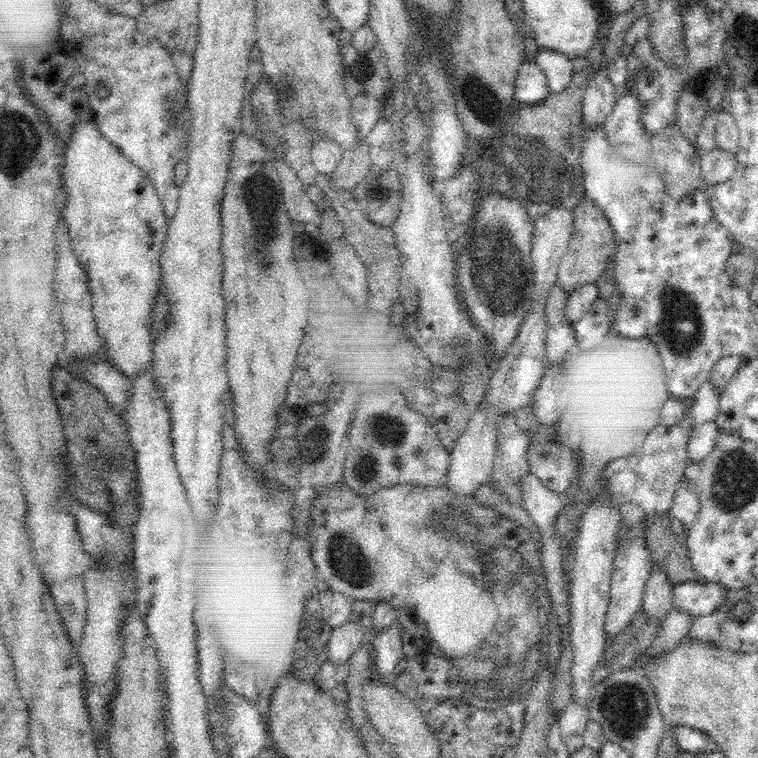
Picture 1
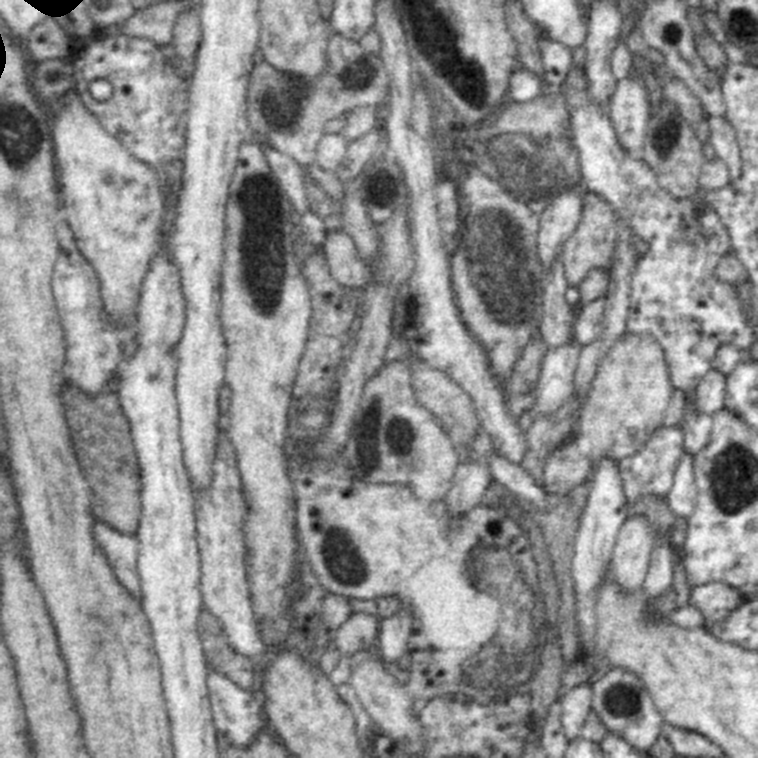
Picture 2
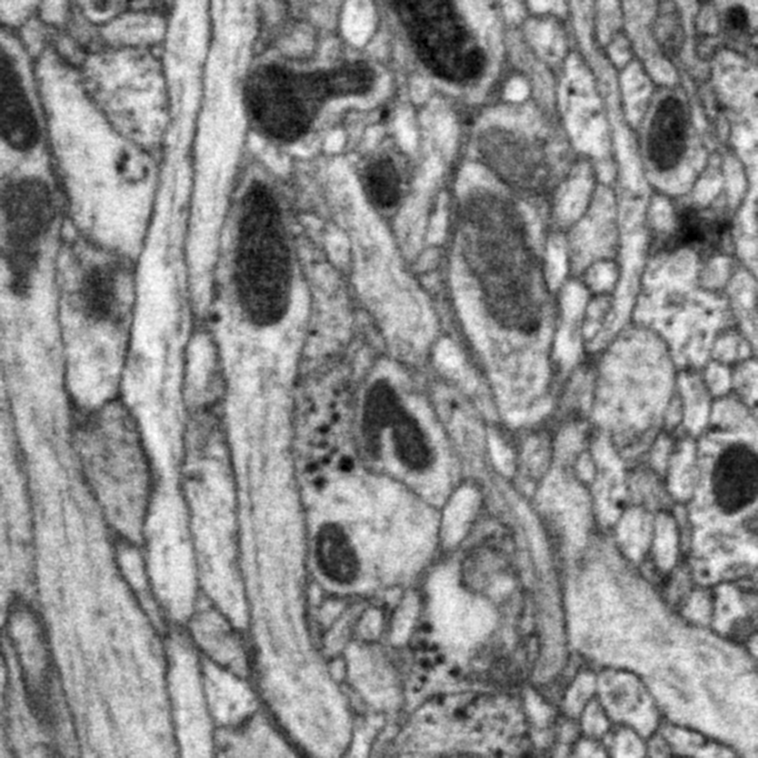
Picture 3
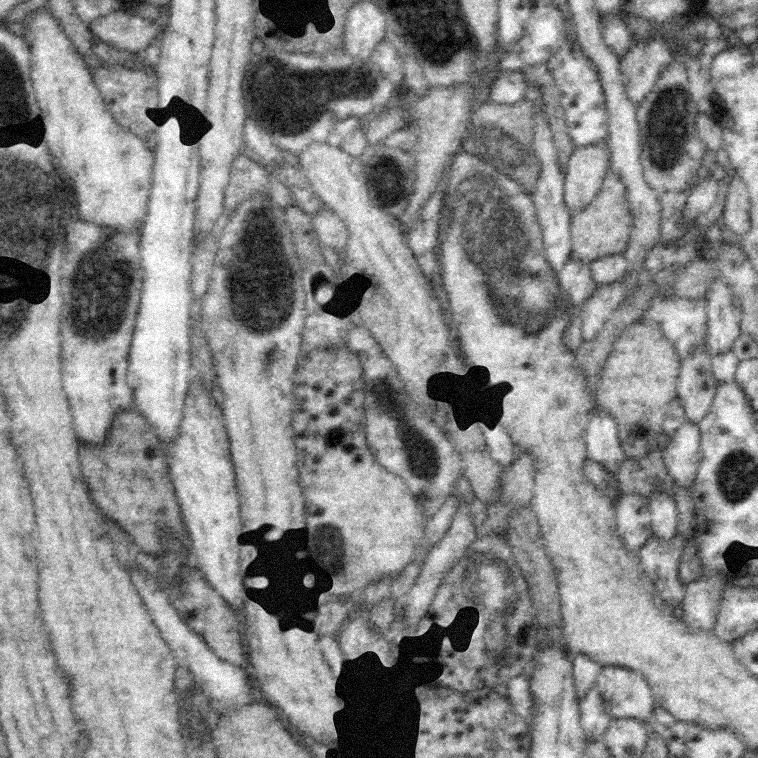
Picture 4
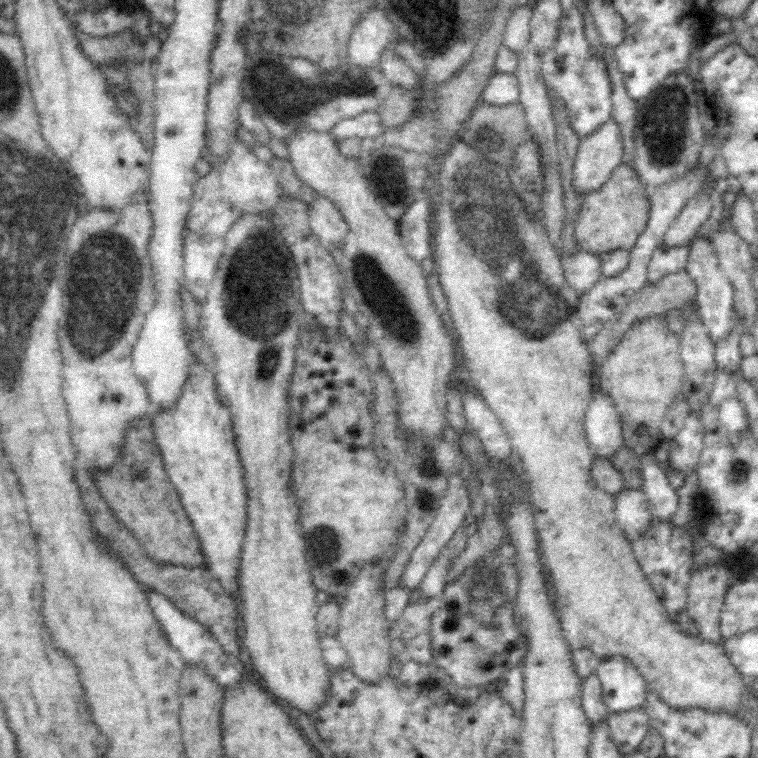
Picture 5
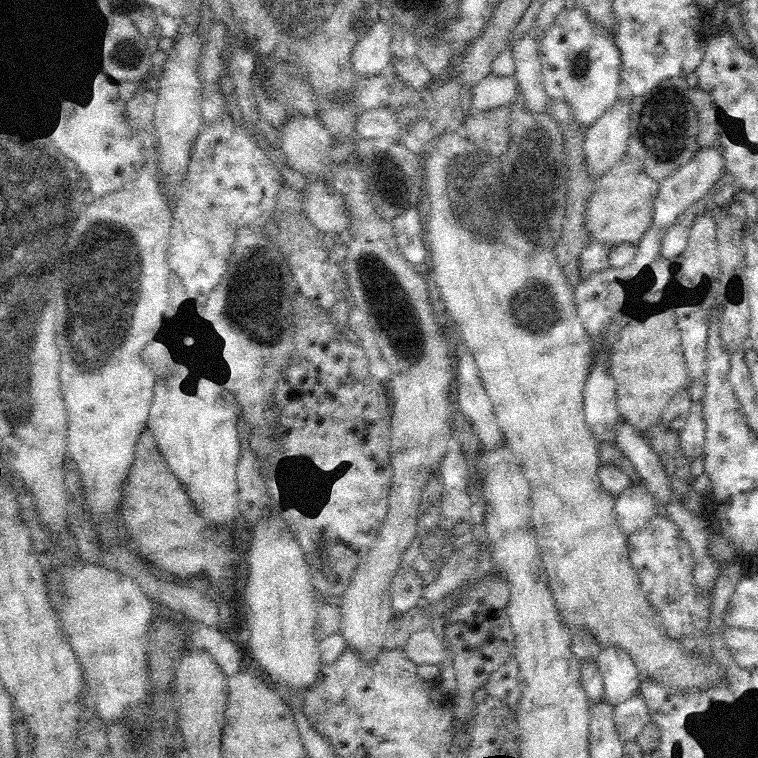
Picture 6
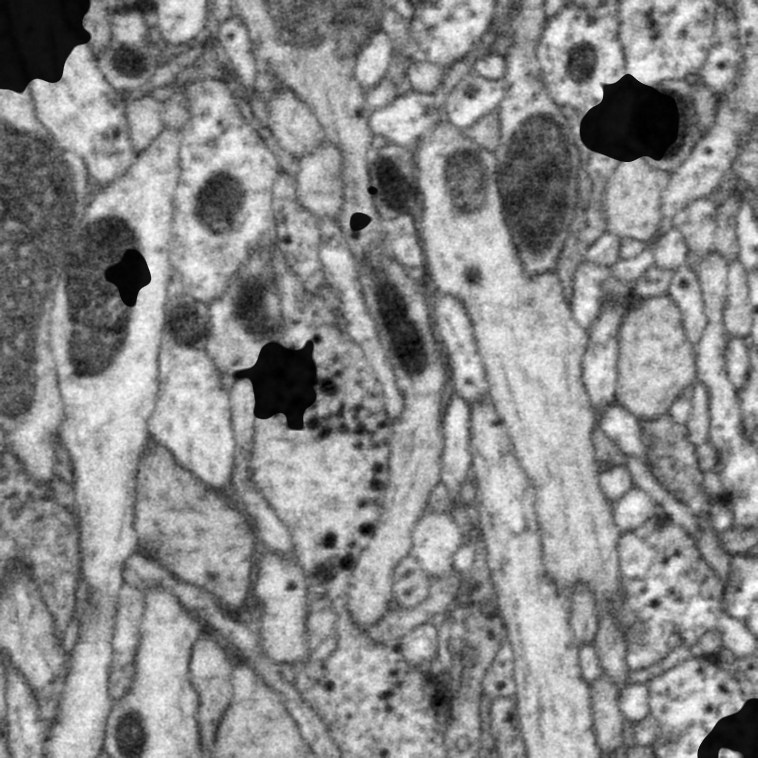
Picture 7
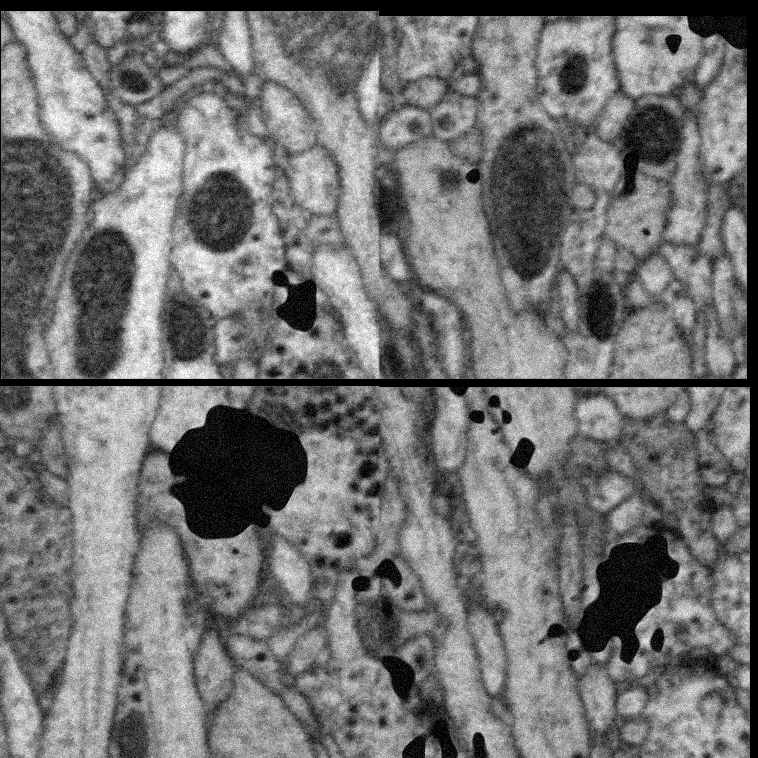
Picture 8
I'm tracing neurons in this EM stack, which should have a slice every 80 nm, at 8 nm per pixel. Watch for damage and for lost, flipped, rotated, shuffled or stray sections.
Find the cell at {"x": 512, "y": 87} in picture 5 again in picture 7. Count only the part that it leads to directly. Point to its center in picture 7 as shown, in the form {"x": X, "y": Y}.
{"x": 476, "y": 95}

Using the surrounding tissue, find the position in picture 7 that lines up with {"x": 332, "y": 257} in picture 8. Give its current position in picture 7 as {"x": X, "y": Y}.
{"x": 332, "y": 247}

